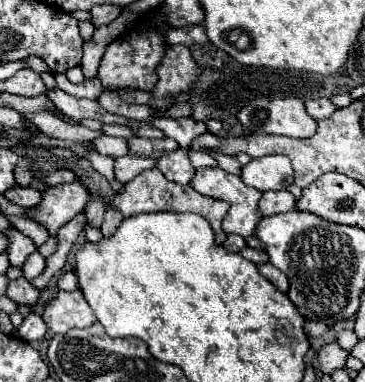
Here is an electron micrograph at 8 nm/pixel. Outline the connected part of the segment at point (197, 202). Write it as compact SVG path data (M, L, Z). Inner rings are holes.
M146 169L142 171L138 177L134 177L130 183L126 183L122 187L122 191L118 191L110 205L114 209L118 209L124 217L132 217L132 215L140 215L140 213L158 213L158 211L188 211L188 213L196 213L196 215L202 215L214 229L216 233L216 243L224 243L226 241L226 233L222 231L222 217L226 215L228 211L228 205L224 201L218 201L218 199L212 199L212 197L206 197L206 195L200 195L196 193L190 185L178 185L178 183L172 183L168 181L158 169Z

